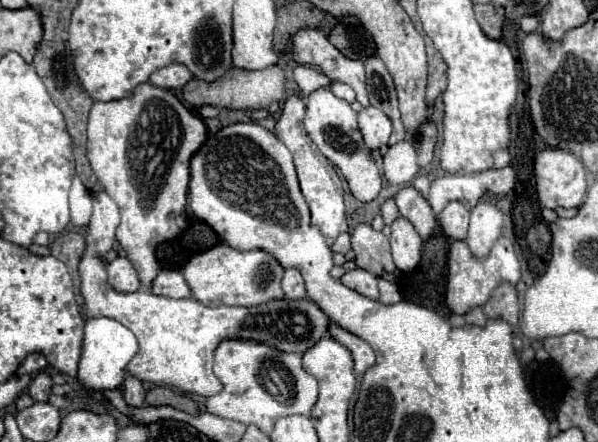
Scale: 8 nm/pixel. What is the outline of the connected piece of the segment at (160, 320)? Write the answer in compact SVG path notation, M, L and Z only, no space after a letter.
M98 193L94 199L94 213L86 229L86 251L82 255L78 273L82 279L80 295L84 297L82 315L84 319L108 317L120 321L124 327L132 329L138 339L138 353L128 363L126 371L140 381L162 383L178 387L184 393L194 395L216 395L222 383L212 371L214 349L226 337L256 339L272 345L286 353L304 353L328 329L326 313L310 299L298 301L268 301L258 307L206 307L196 299L170 299L158 297L148 289L138 293L118 293L106 281L106 263L102 257L112 249L116 239L116 227L120 223L120 211L116 201L108 193Z

